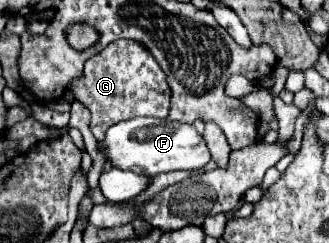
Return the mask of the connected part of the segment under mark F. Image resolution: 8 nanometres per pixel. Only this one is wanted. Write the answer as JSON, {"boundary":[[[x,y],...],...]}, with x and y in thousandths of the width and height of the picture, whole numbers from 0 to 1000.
{"boundary":[[[398,486],[343,510],[319,543],[307,634],[350,691],[435,716],[453,733],[483,708],[611,691],[641,658],[617,560],[605,560],[587,519],[520,494],[483,494],[483,486]]]}

